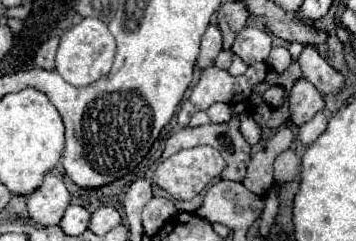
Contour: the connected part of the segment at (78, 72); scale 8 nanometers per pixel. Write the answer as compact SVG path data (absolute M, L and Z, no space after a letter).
M84 18L80 24L64 32L64 36L60 38L60 48L56 54L56 72L74 86L88 86L110 72L114 50L116 42L108 26L98 18Z

